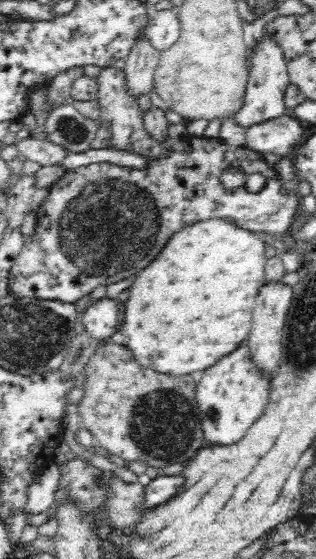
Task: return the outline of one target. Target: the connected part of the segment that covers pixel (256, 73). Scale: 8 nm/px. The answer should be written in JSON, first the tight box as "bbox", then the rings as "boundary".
{"bbox":[232,34,291,128],"boundary":[[[265,34],[263,40],[255,44],[249,52],[249,79],[242,108],[232,117],[242,128],[270,120],[286,114],[284,94],[291,83],[285,63],[284,51],[274,35]]]}

